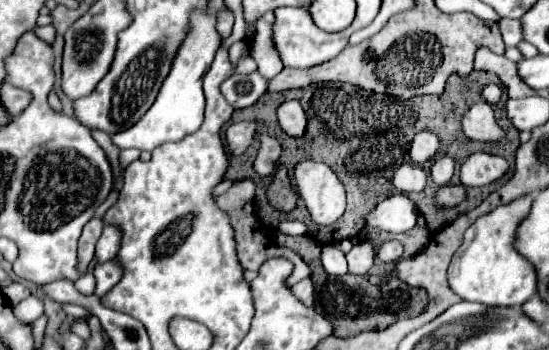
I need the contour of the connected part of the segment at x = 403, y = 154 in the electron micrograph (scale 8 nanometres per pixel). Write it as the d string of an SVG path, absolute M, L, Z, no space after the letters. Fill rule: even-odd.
M471 72L469 76L461 78L459 74L451 74L447 80L447 88L439 96L419 96L411 98L407 102L401 102L397 98L391 98L387 94L373 94L367 90L361 90L351 84L341 84L341 82L323 82L323 84L311 84L301 90L289 90L289 92L279 92L279 94L263 94L259 102L245 110L235 110L231 122L239 120L255 120L259 124L259 132L267 134L277 134L277 140L283 146L281 154L281 164L283 166L295 166L297 160L319 160L325 162L327 166L333 168L333 172L339 176L347 190L347 210L351 214L343 214L337 224L331 224L327 228L315 228L307 218L305 208L295 208L289 214L275 212L267 198L265 198L265 188L269 180L255 180L257 192L255 192L255 212L257 216L267 222L269 226L279 224L281 220L301 220L309 226L309 236L321 244L333 244L341 242L345 238L353 238L359 234L365 222L365 214L375 208L385 196L393 194L393 172L405 164L411 162L409 158L409 146L411 140L417 132L429 130L441 140L439 154L449 156L455 160L457 166L461 166L471 154L475 152L489 152L489 154L499 154L505 152L499 148L499 142L473 142L469 140L463 130L461 130L461 116L467 112L471 104L479 100L479 84L489 82L489 74L485 72ZM297 98L305 112L309 114L309 126L307 132L301 138L291 138L285 132L281 132L277 124L275 110L281 102Z

